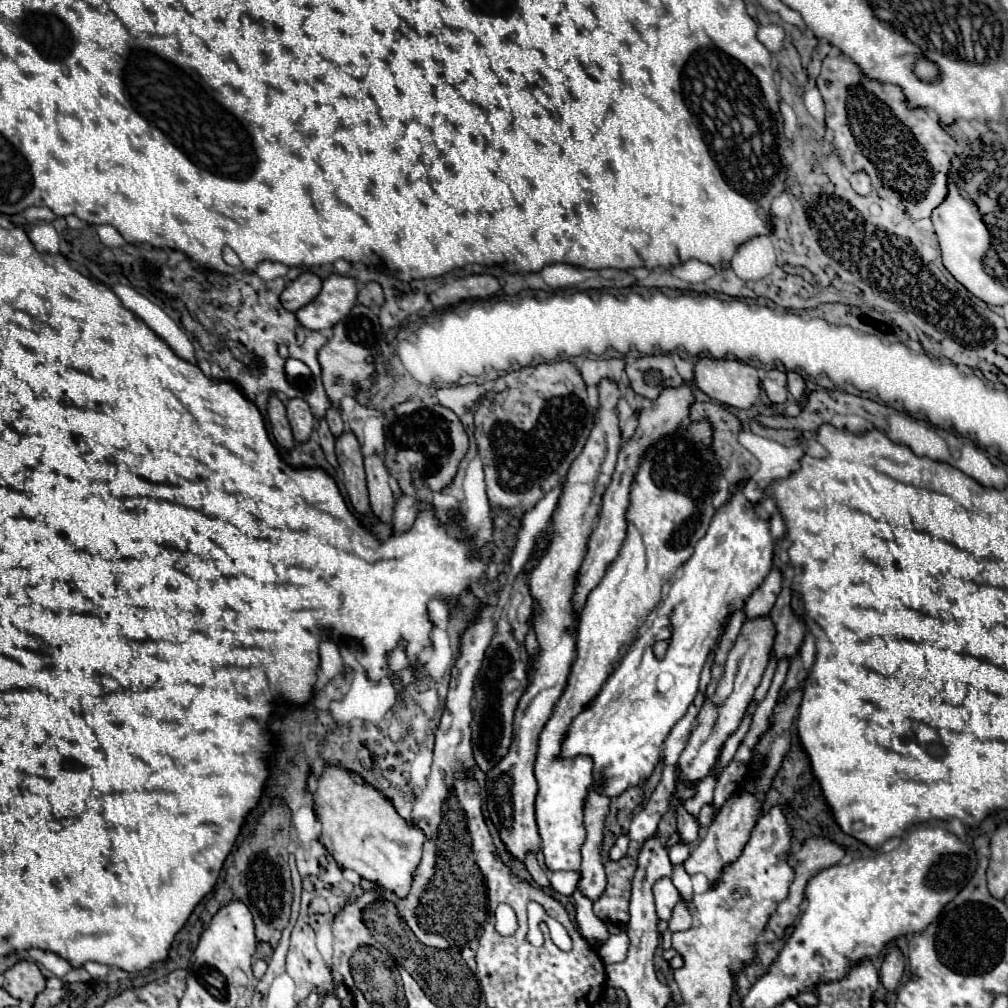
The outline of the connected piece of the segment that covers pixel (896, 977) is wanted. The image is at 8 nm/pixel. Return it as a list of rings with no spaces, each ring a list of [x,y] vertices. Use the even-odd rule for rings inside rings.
[[[893,947],[887,953],[887,957],[885,957],[883,965],[881,965],[881,973],[879,973],[881,983],[883,983],[883,987],[887,991],[895,991],[897,989],[897,985],[899,985],[899,981],[903,977],[903,967],[905,967],[903,955],[901,955],[901,951],[897,947]]]

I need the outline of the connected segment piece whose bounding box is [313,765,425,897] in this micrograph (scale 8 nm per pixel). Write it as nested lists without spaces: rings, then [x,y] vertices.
[[[327,765],[323,777],[317,779],[313,805],[323,823],[321,841],[327,851],[345,869],[353,869],[363,879],[393,891],[397,897],[407,897],[413,873],[421,863],[425,835],[417,825],[403,819],[395,807],[367,783],[355,783],[349,771],[339,765]]]

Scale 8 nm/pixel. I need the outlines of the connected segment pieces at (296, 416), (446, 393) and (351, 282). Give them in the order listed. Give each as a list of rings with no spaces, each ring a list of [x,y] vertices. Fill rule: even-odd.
[[[293,397],[287,403],[287,417],[295,435],[295,441],[307,441],[313,435],[315,429],[315,417],[309,409],[309,403],[305,399]]]
[[[451,385],[437,389],[437,401],[447,409],[453,409],[457,415],[463,415],[475,407],[479,397],[479,385]]]
[[[329,275],[323,281],[323,287],[319,295],[301,307],[295,315],[307,329],[321,331],[335,327],[337,321],[341,321],[351,307],[355,305],[357,297],[357,281],[345,275]]]

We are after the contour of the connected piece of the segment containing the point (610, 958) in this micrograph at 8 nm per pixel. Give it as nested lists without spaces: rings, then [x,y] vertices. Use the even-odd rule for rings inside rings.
[[[617,933],[617,935],[611,935],[607,939],[607,943],[599,949],[599,957],[607,965],[609,963],[621,963],[621,961],[625,961],[627,951],[629,951],[629,937],[627,937],[627,933]]]

